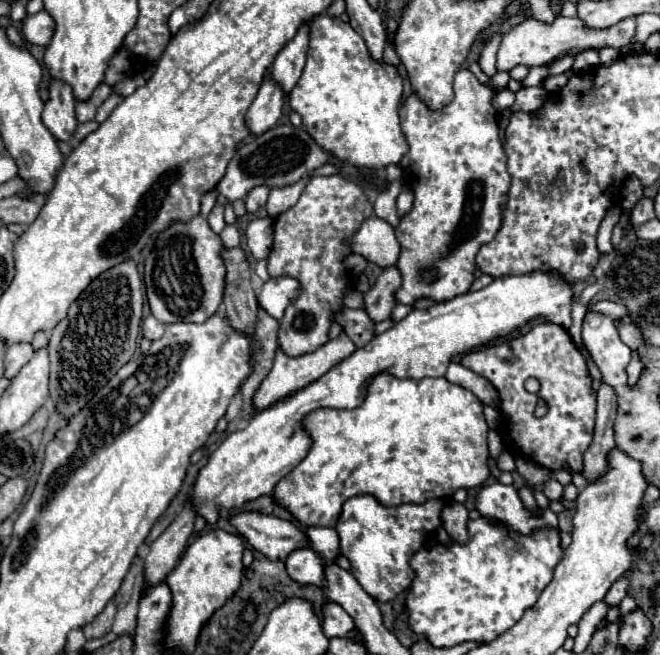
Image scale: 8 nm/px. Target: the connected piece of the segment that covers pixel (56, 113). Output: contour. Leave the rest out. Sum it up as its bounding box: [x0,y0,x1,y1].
[43,80,77,142]

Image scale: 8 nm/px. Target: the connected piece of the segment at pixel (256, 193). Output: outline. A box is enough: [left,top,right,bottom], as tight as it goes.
[245,186,269,214]

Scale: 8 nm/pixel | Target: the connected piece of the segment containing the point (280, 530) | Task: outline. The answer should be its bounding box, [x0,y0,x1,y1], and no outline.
[229,512,309,562]

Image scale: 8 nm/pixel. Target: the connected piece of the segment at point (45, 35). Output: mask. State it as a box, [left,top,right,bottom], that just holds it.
[23,10,53,46]

